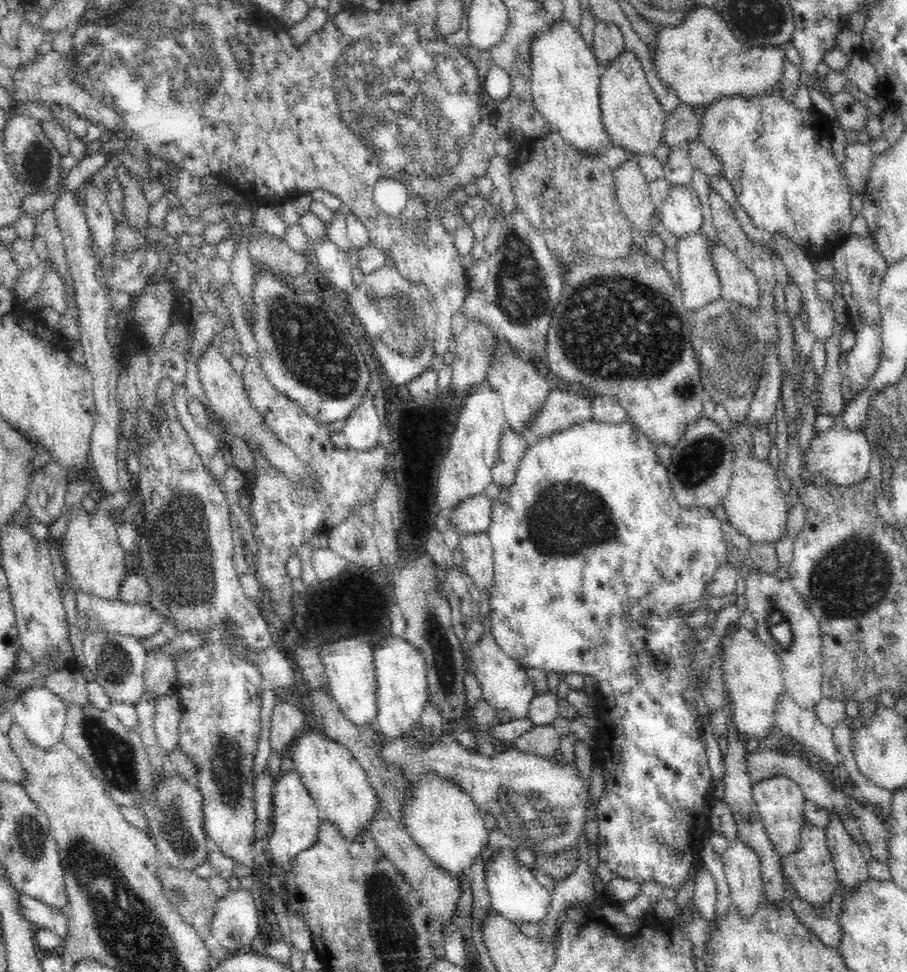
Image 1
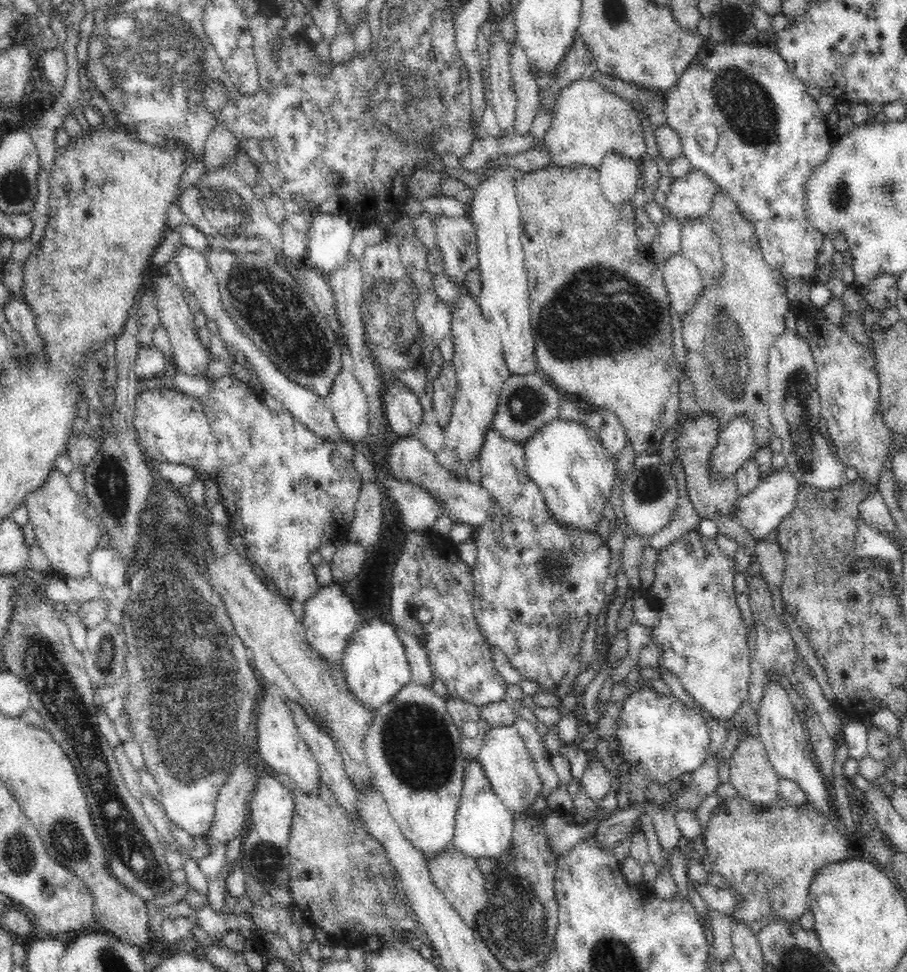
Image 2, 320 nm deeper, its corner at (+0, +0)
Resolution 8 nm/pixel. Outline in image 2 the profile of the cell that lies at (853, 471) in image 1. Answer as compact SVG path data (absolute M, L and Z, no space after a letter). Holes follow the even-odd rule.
M784 466L782 470L772 469L768 476L760 481L756 490L741 496L740 510L736 512L736 517L742 521L742 525L746 527L746 531L754 539L757 541L762 540L762 538L766 538L770 532L775 530L783 518L786 518L794 510L798 494L800 494L800 488L803 485L793 472L789 470L788 466Z

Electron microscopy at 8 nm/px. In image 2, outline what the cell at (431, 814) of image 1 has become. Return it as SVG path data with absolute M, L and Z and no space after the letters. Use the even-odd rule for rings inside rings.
M410 682L402 691L398 692L397 696L394 696L394 699L388 705L381 707L375 714L375 720L369 727L369 736L367 737L367 746L365 747L365 750L367 750L370 769L372 769L372 773L374 773L373 781L376 789L382 795L390 815L399 826L399 830L402 831L403 838L408 840L411 846L416 850L431 856L446 852L446 850L449 850L450 844L453 844L454 828L456 828L457 824L457 815L461 804L460 798L462 798L462 790L464 790L465 776L465 760L461 750L461 733L447 710L446 695L438 694L437 691Z

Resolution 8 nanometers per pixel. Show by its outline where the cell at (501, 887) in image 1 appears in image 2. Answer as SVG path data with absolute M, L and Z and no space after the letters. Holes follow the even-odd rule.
M478 760L470 762L468 772L464 776L464 790L462 790L461 804L454 828L454 846L464 858L470 860L492 860L508 855L512 848L512 834L514 832L514 818L508 813L502 801L495 795L491 784L483 775Z

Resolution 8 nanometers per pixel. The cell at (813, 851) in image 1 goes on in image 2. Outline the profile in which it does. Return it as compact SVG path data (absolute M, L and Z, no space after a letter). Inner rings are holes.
M778 796L774 800L774 807L770 811L762 811L759 808L755 808L754 804L744 800L740 797L732 797L731 799L722 799L722 801L712 810L712 816L708 820L708 826L706 826L706 832L704 837L704 844L707 848L707 853L703 858L703 867L706 872L712 872L712 874L720 874L722 878L725 878L730 883L730 886L734 887L737 891L742 891L746 900L732 912L731 917L736 919L744 919L746 923L750 923L754 927L754 931L758 934L759 930L774 917L782 917L782 919L788 919L788 921L797 921L804 912L809 910L809 892L816 874L820 868L832 863L838 863L846 861L850 858L850 850L852 849L847 845L847 840L841 833L840 828L834 827L834 822L826 821L822 819L822 815L818 815L818 811L812 807L812 804L806 803L805 806L794 808L790 804L786 803L783 796Z

